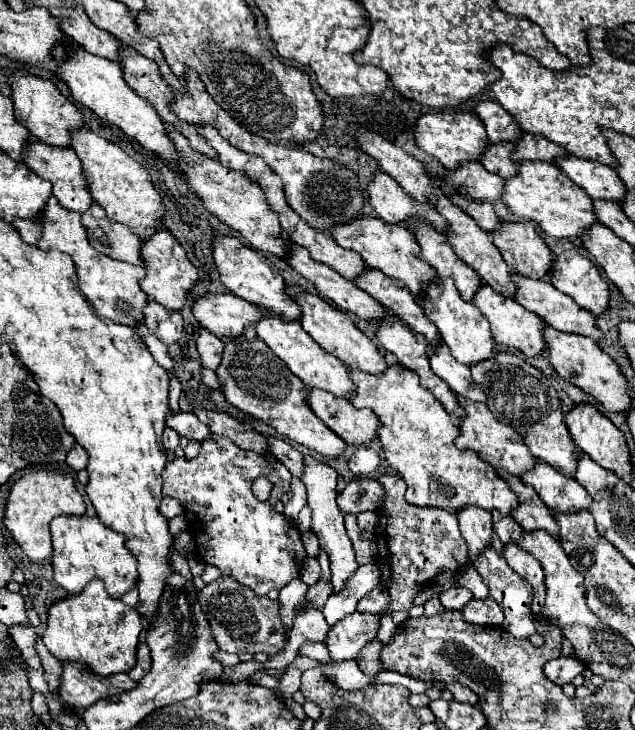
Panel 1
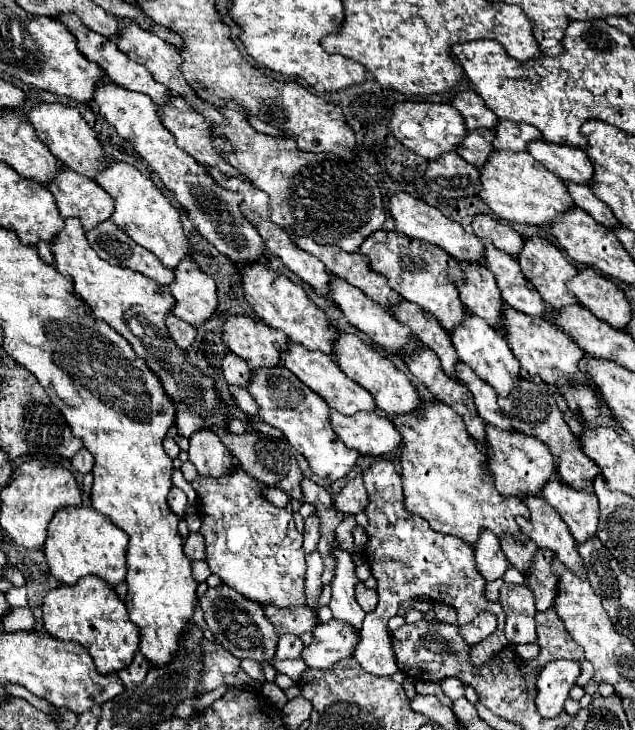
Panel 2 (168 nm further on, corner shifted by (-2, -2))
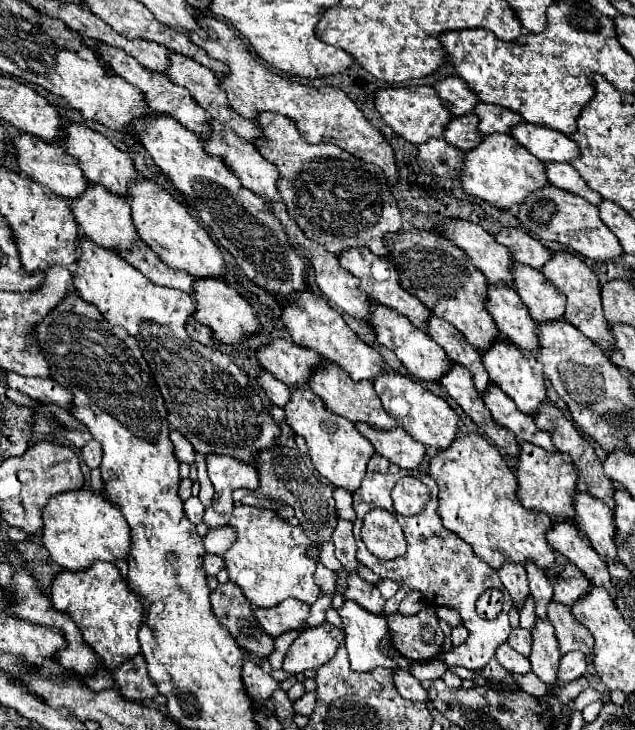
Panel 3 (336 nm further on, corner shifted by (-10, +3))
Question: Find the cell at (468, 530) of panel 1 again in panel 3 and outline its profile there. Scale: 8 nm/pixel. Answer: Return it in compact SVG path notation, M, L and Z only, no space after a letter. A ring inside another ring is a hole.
M505 564L497 574L499 574L505 590L511 594L515 608L521 610L523 604L525 604L525 600L527 600L527 596L529 596L525 568L519 566L519 564Z

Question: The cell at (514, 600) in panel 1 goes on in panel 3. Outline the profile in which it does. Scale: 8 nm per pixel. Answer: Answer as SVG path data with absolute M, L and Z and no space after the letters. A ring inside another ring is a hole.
M537 618L537 624L531 634L533 634L533 652L529 656L531 668L545 684L555 684L559 670L559 648L551 622Z

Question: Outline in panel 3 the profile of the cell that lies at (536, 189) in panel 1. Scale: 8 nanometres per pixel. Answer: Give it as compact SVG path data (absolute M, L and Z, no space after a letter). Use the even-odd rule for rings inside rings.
M493 132L489 136L483 136L479 146L465 152L465 156L463 156L461 186L469 194L473 194L493 206L499 206L499 208L517 206L517 204L521 204L521 200L525 200L527 194L539 190L545 184L547 184L547 178L543 174L543 162L537 160L535 156L531 156L531 152L527 152L527 148L523 148L509 134Z

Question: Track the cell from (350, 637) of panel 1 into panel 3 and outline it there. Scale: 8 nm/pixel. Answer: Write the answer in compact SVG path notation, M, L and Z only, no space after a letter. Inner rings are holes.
M323 622L315 628L305 628L289 646L283 672L287 674L303 674L305 670L317 670L335 654L335 648L343 642L345 632Z

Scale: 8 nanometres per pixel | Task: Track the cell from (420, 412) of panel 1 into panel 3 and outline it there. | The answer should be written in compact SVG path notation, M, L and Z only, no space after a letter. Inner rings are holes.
M459 432L455 442L431 460L429 476L439 486L439 516L443 526L467 540L475 548L475 554L491 568L499 570L507 562L533 562L541 570L555 566L555 552L545 540L553 528L553 520L549 516L535 516L535 512L527 512L521 506L515 472L483 436Z

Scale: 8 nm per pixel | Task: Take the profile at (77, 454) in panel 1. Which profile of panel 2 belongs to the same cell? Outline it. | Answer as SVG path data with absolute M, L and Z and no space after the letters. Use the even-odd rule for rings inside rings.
M81 449L73 459L71 459L73 469L77 469L79 473L89 473L93 467L93 455L87 449Z

